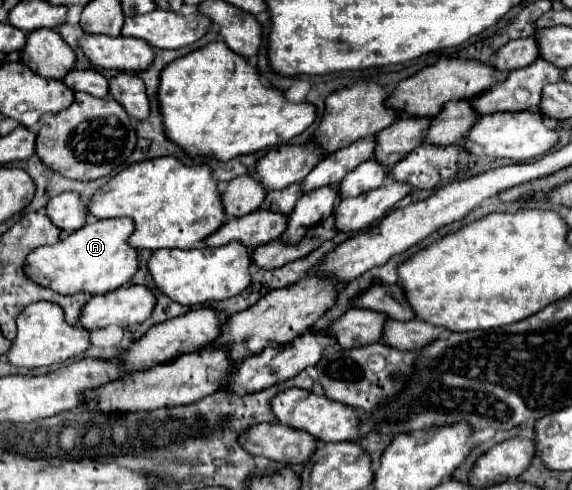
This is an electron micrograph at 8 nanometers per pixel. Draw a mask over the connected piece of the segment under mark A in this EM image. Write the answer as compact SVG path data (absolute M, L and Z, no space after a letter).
M94 220L54 246L36 248L26 260L26 270L38 284L50 286L60 294L80 290L86 294L106 294L128 284L138 270L138 252L128 244L128 236L132 236L132 220Z

